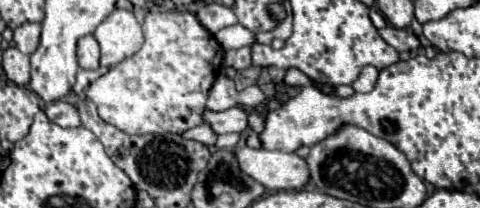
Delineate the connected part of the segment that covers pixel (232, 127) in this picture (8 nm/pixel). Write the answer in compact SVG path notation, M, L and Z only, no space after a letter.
M228 108L224 112L204 112L204 120L212 126L216 134L228 134L228 132L244 132L248 126L248 112L242 108Z

